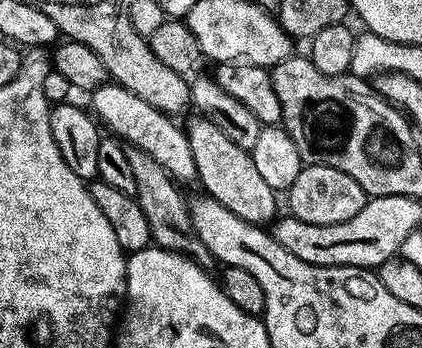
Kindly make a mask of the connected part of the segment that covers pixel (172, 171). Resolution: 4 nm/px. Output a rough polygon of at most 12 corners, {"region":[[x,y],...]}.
{"region":[[116,84],[92,91],[110,135],[178,184],[197,182],[189,135]]}

